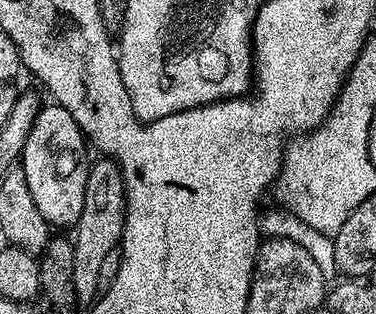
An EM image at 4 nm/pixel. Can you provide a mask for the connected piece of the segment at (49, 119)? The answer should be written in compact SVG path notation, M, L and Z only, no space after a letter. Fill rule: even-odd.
M44 104L25 139L21 168L25 171L25 183L29 183L33 203L37 203L37 211L41 211L48 226L73 227L79 222L81 207L85 203L85 183L89 168L87 153L88 142L77 127L73 115L69 115L69 111L60 105Z

